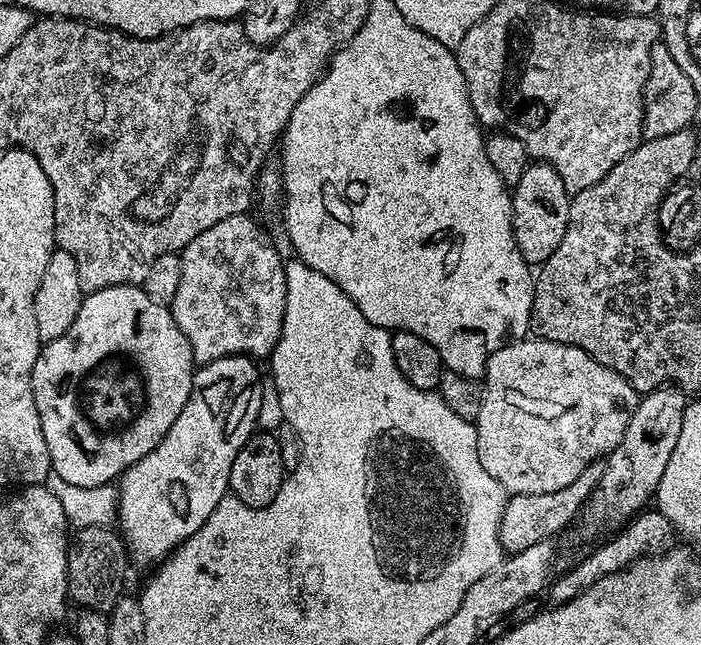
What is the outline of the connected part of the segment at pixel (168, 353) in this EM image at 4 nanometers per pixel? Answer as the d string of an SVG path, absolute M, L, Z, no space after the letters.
M119 284L97 292L87 293L78 310L78 318L74 318L70 330L66 330L66 334L62 334L62 338L54 338L41 347L38 362L34 362L32 371L34 402L38 406L38 414L42 422L42 434L46 438L46 446L50 450L52 472L58 478L66 478L66 482L74 482L74 486L102 486L113 483L124 475L126 469L134 466L139 460L146 458L146 454L154 451L158 442L162 442L166 430L170 430L170 426L174 426L174 418L178 418L178 414L182 414L182 406L186 406L186 398L190 398L193 375L194 361L190 342L186 342L186 334L182 334L182 330L178 330L178 322L174 322L169 305L154 302L154 298L147 296L143 287L136 284Z

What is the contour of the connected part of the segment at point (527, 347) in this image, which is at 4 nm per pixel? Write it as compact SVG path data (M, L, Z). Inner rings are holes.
M517 338L491 352L484 367L482 383L484 385L482 410L478 410L478 418L474 422L478 438L478 462L482 466L482 470L486 470L486 474L490 474L490 478L494 478L494 482L502 485L505 493L514 496L518 494L551 494L553 490L562 490L562 486L570 486L570 482L574 482L574 478L578 478L578 474L582 474L582 470L586 470L588 464L607 457L608 453L614 450L614 446L618 446L618 442L622 442L622 434L634 414L638 399L638 393L630 386L630 382L626 382L626 378L622 378L617 372L610 370L610 366L602 366L597 360L590 358L590 354L586 354L586 350L539 338Z

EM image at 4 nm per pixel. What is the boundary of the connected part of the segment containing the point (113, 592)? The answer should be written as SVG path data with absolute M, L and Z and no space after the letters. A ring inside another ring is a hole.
M95 524L79 529L71 537L66 562L71 603L80 604L76 606L84 610L107 613L125 591L124 571L128 564L130 565L130 556L124 547L124 541L111 527Z

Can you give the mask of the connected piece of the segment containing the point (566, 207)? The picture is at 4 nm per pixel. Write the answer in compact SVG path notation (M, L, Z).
M543 162L529 163L528 168L518 178L511 189L512 194L512 233L518 242L518 250L529 266L539 266L558 250L562 234L566 234L570 214L570 194L558 178L558 170Z

